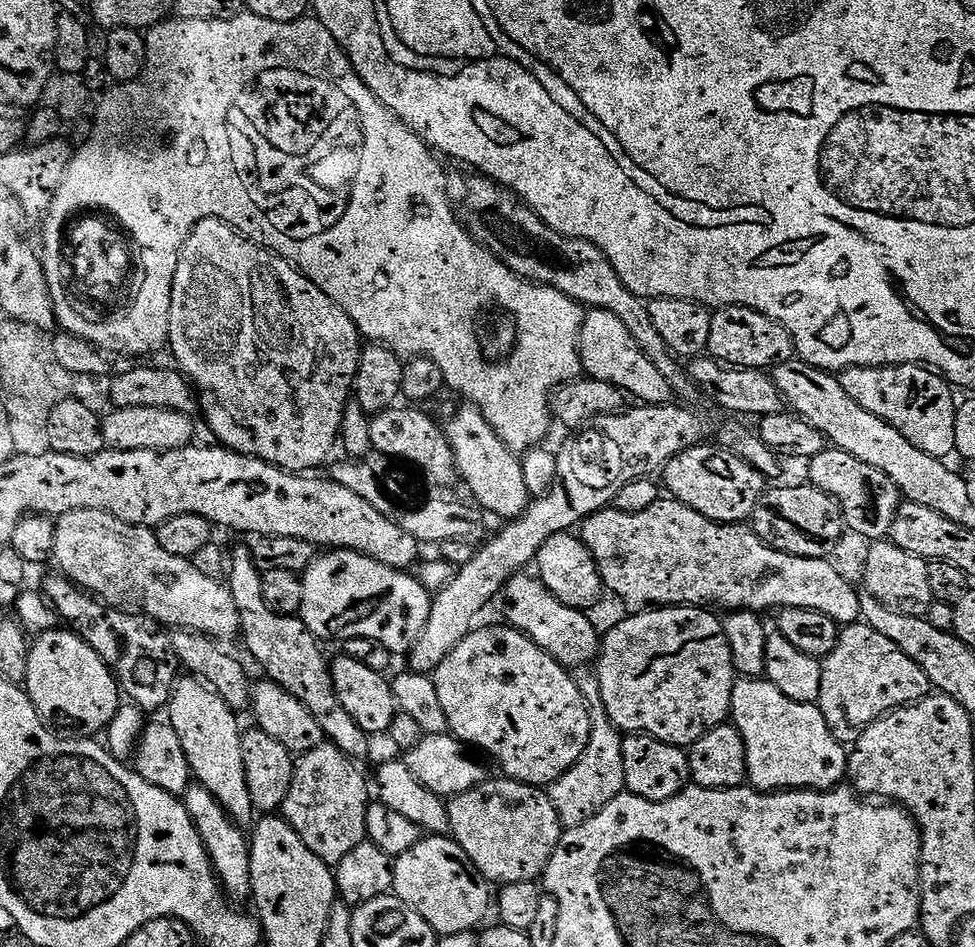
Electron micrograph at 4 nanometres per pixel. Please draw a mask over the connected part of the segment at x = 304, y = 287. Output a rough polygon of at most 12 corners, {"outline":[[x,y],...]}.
{"outline":[[198,222],[175,367],[231,452],[308,474],[362,333],[283,256]]}

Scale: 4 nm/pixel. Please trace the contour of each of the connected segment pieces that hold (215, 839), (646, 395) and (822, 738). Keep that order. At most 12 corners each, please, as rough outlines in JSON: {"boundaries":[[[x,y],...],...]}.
{"boundaries":[[[201,784],[182,799],[224,895],[252,895],[245,829]],[[606,310],[585,315],[580,364],[641,405],[673,392]],[[733,683],[757,792],[826,792],[849,753],[819,706]]]}

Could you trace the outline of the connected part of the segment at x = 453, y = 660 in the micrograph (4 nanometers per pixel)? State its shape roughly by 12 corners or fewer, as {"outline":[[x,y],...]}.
{"outline":[[511,626],[436,667],[448,731],[550,786],[592,714],[569,669]]}

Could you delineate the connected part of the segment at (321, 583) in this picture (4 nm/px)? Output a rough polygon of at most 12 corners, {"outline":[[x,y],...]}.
{"outline":[[328,550],[302,573],[298,616],[320,642],[358,638],[356,602],[392,568]]}

